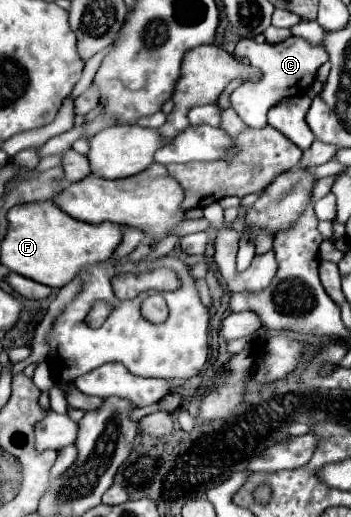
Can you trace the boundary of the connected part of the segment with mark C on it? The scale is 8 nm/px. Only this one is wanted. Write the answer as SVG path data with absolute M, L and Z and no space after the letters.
M289 37L283 43L269 45L269 43L255 43L253 39L241 39L235 47L235 57L237 59L247 59L249 65L259 67L263 71L263 79L257 83L245 83L237 87L231 93L231 103L235 113L251 127L261 129L267 125L267 111L277 105L281 99L293 97L297 93L305 93L313 79L317 69L329 61L329 55L323 45L311 45L301 37Z

